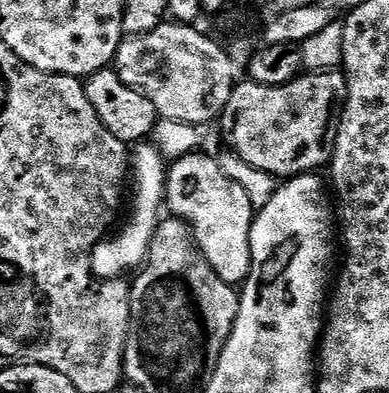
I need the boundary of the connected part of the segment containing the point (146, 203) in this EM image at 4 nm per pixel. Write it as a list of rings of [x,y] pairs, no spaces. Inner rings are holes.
[[[142,142],[137,145],[132,156],[132,196],[134,209],[130,212],[130,221],[117,229],[118,236],[111,235],[95,246],[90,253],[90,269],[99,280],[112,280],[125,277],[125,272],[133,273],[146,263],[146,252],[154,243],[158,222],[164,216],[166,198],[166,174],[168,160],[153,143]],[[135,184],[135,188],[134,188]],[[114,236],[114,237],[113,237]]]

